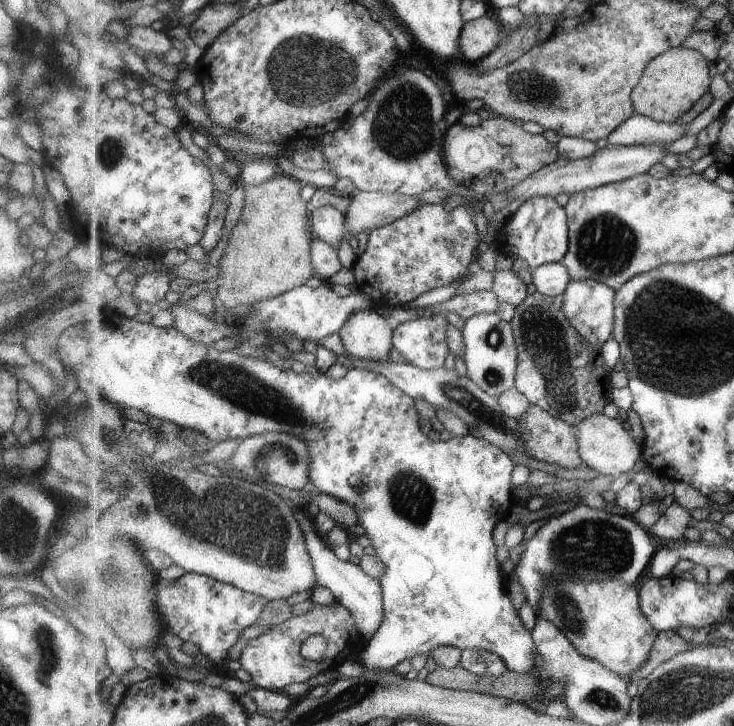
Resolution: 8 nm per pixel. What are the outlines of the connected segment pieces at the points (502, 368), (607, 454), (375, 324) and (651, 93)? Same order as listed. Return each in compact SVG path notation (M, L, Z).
M497 311L475 315L465 320L462 329L464 336L464 362L467 376L492 397L498 398L515 384L519 351L512 321L504 321Z
M595 413L581 421L576 427L579 454L584 466L594 469L599 475L618 477L622 472L631 470L639 460L643 460L642 446L635 442L631 432L625 430L619 419Z
M374 307L355 311L338 333L347 354L386 363L394 346L395 325Z
M683 46L669 49L647 65L641 82L635 87L632 101L636 112L660 123L677 122L681 114L689 112L709 92L713 71L713 64L698 50Z

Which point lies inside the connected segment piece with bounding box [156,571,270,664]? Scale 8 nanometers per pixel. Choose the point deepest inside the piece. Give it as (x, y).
(198, 608)

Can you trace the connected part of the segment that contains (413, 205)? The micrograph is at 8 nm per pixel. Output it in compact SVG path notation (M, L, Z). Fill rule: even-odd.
M360 190L359 194L350 199L345 211L344 230L354 238L361 232L371 234L378 228L403 218L420 206L421 202L415 197Z

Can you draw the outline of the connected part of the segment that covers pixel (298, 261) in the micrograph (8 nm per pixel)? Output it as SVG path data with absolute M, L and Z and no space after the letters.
M276 170L272 177L269 177L264 183L258 185L246 185L245 184L245 197L244 206L241 211L241 216L237 224L233 227L232 233L228 237L227 248L225 249L225 254L223 258L219 261L220 266L220 279L221 286L218 288L220 295L220 300L227 306L232 306L235 304L253 306L256 302L273 298L274 296L279 296L284 292L290 291L291 289L296 289L298 286L304 285L309 278L315 276L313 266L311 266L311 240L313 237L312 224L310 220L310 212L308 208L310 204L307 200L303 199L301 196L301 188L303 188L303 183L292 177L281 172L281 170Z

